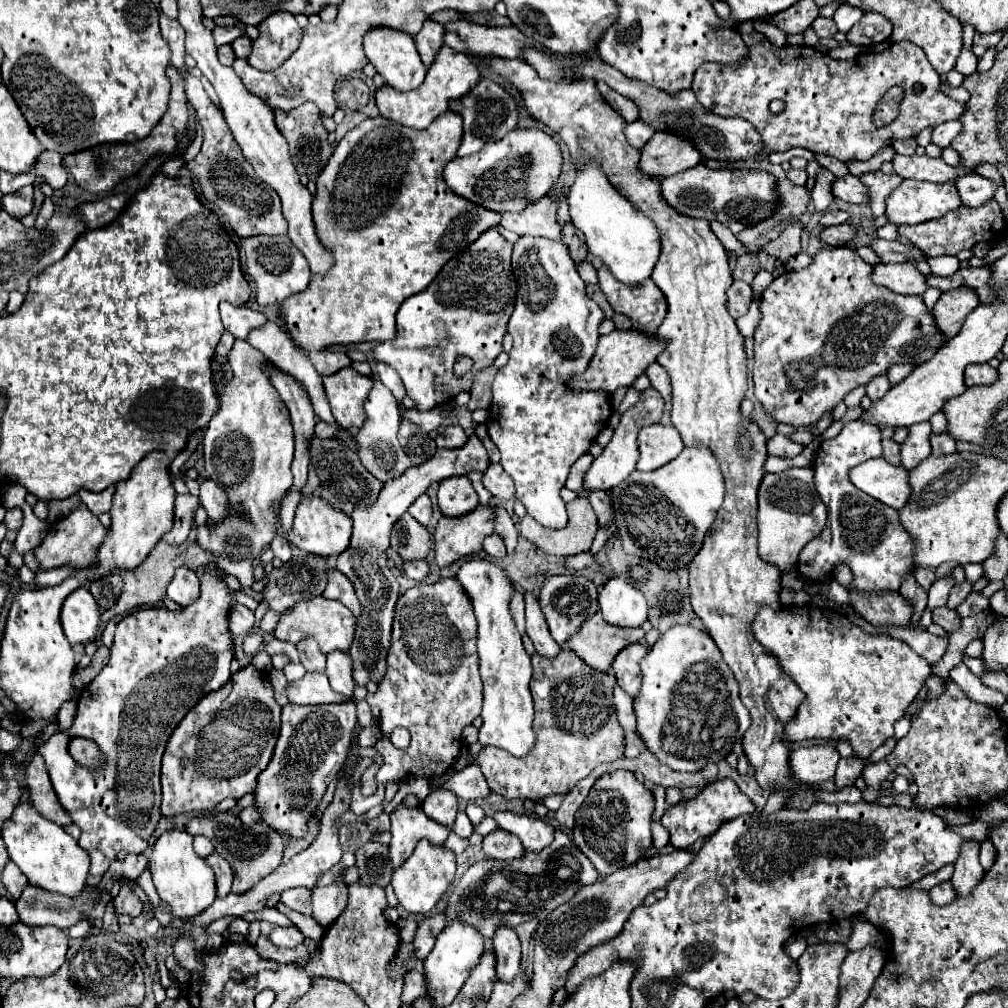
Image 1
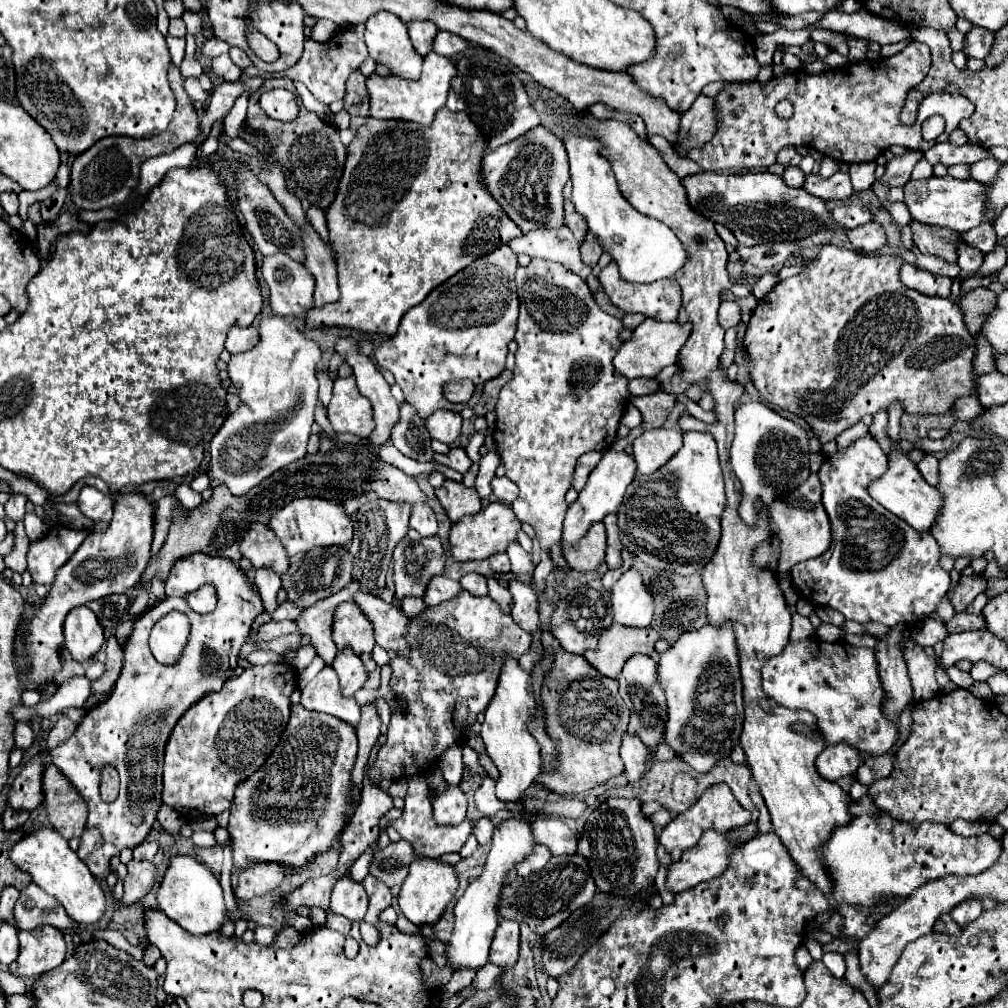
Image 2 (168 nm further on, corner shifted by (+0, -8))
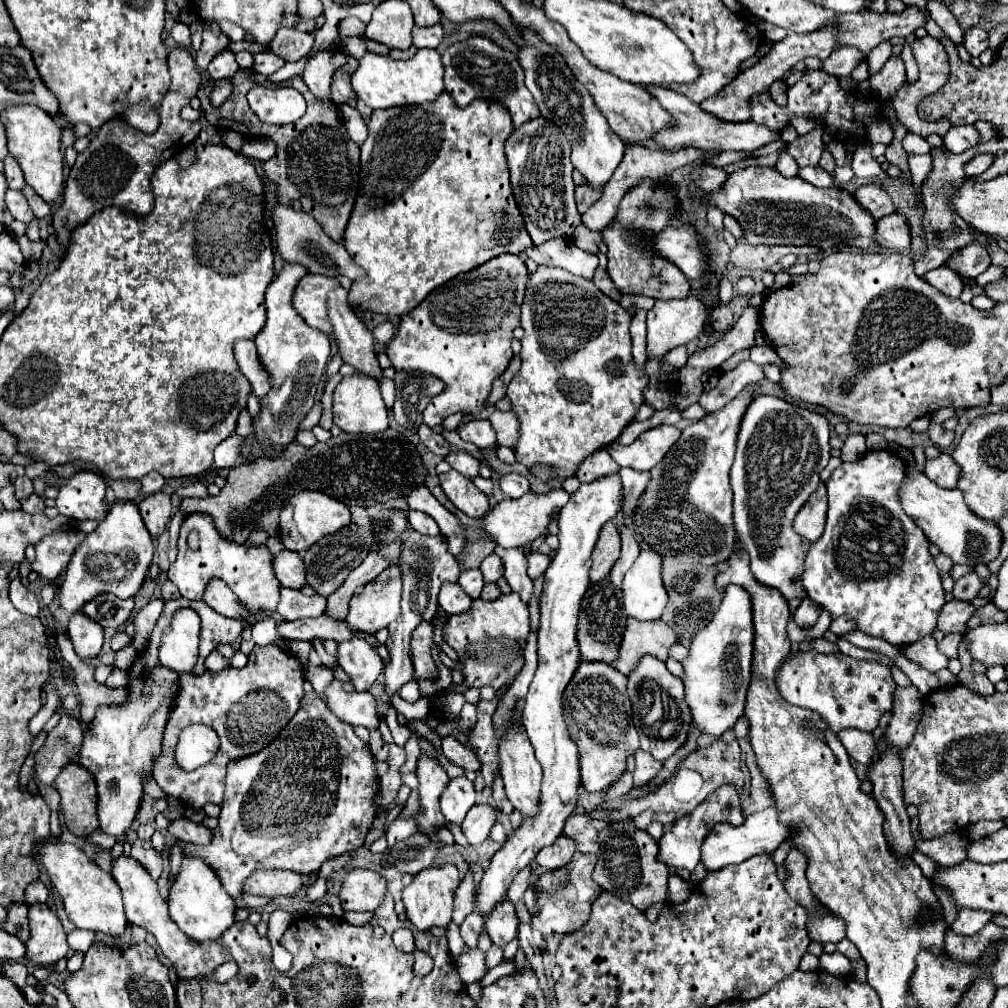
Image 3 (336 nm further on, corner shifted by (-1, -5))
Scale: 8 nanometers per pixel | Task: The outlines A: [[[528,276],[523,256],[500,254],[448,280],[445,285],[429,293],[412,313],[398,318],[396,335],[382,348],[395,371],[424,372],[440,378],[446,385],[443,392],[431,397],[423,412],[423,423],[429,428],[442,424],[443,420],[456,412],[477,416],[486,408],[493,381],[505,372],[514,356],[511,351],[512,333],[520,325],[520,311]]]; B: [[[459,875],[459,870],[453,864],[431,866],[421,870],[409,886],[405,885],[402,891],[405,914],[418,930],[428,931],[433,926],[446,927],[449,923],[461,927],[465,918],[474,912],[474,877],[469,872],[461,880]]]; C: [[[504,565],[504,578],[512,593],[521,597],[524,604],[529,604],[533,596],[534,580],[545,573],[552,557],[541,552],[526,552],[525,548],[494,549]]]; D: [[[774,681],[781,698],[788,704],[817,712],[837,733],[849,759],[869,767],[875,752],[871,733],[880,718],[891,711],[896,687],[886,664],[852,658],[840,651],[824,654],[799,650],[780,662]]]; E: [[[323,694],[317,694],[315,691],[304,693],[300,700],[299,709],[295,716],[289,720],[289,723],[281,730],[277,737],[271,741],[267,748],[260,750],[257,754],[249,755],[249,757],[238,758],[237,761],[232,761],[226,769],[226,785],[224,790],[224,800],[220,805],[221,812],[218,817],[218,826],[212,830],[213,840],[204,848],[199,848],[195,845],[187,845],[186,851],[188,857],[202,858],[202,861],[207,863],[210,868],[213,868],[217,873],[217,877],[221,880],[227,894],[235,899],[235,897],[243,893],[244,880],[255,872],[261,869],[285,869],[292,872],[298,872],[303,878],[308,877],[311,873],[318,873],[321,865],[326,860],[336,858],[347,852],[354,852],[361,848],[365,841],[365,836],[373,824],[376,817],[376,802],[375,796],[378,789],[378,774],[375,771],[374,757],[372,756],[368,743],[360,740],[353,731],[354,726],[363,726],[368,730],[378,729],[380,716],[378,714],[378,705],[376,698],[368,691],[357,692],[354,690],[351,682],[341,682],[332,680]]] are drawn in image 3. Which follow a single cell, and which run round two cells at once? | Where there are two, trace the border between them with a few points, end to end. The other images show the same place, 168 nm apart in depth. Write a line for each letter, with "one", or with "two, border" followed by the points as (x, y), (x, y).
A: one
B: two, border (461, 880), (453, 894), (452, 922)
C: two, border (526, 552), (526, 573), (533, 580)
D: two, border (837, 733), (845, 727), (854, 727), (870, 733)
E: two, border (322, 694), (321, 696), (326, 707), (336, 717), (353, 726)

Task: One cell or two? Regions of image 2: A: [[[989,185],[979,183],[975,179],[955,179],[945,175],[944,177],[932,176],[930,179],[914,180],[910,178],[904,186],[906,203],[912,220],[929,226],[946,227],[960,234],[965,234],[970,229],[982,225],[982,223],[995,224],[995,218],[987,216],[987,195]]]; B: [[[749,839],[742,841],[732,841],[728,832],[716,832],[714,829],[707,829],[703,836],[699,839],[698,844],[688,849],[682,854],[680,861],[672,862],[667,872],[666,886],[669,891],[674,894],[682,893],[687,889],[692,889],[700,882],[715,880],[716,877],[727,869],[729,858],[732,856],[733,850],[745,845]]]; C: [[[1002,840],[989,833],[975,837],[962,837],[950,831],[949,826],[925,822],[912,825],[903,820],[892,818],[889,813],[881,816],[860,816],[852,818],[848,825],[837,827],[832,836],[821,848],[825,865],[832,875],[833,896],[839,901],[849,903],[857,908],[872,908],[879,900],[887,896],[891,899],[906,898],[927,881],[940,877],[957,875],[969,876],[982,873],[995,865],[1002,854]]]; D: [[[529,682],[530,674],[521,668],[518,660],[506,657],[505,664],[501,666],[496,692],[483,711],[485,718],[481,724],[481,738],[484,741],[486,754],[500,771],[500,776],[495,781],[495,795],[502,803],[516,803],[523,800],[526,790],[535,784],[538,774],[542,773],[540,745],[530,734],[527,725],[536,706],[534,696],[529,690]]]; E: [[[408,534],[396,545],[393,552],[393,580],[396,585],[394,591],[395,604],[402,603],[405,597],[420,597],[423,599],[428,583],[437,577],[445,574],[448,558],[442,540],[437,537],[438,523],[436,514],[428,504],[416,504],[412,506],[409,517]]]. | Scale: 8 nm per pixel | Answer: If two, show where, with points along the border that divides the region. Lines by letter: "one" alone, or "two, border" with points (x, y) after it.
A: one
B: one
C: one
D: one
E: two, border (410, 528), (413, 528), (423, 536), (436, 536)

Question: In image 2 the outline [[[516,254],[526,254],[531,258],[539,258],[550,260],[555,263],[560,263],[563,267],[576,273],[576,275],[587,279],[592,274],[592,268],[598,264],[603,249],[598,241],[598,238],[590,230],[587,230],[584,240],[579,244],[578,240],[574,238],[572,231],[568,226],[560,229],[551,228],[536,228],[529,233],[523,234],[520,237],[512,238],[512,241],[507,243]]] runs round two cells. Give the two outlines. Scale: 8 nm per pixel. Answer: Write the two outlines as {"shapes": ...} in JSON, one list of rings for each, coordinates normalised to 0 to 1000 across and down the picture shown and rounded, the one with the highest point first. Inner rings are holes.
{"shapes":[[[[563,224],[556,227],[532,226],[516,235],[508,236],[503,241],[512,252],[522,252],[556,261],[559,265],[582,277],[587,272],[587,265],[576,257],[574,240],[569,236]]],[[[582,228],[579,238],[574,242],[576,257],[585,265],[591,265],[593,257],[595,257],[598,247],[593,236],[585,228]]]]}

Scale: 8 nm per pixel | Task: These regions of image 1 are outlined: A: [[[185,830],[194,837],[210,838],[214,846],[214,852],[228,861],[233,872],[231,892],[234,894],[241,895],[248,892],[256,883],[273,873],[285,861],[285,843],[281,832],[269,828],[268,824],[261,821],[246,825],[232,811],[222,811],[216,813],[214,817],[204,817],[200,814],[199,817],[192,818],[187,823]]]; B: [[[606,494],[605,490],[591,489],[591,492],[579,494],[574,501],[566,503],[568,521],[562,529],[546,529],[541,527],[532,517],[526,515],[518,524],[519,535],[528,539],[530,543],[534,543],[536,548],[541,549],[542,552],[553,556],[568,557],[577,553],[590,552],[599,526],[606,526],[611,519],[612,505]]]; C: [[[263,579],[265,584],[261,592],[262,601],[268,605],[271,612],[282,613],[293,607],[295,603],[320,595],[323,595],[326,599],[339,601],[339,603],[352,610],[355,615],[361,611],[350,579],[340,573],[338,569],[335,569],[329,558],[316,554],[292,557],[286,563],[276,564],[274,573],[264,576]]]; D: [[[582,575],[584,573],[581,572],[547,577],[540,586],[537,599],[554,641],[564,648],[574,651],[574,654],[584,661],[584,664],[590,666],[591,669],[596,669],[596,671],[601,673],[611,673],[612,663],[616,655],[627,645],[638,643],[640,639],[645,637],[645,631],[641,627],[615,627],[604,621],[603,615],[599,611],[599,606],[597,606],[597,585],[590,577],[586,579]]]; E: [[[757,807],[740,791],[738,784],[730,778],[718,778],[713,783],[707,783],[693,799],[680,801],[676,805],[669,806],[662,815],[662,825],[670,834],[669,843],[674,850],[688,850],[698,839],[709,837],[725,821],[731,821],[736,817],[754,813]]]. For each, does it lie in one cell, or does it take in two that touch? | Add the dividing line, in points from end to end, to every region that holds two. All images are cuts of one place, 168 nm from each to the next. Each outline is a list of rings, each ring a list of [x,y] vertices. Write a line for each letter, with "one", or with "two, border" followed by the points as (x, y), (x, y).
A: one
B: two, border (586, 493), (587, 501), (599, 525)
C: two, border (330, 564), (329, 570), (326, 573), (326, 585), (323, 588), (322, 594)
D: two, border (598, 610), (579, 626), (578, 630), (564, 643), (564, 646)
E: one

